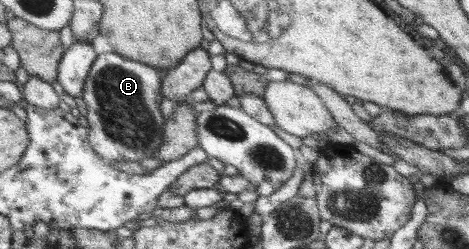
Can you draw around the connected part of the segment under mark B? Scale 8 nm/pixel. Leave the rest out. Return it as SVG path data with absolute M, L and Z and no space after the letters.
M110 52L99 56L86 84L84 101L91 144L96 153L112 165L124 161L154 158L164 145L167 118L162 112L166 73L144 62Z

